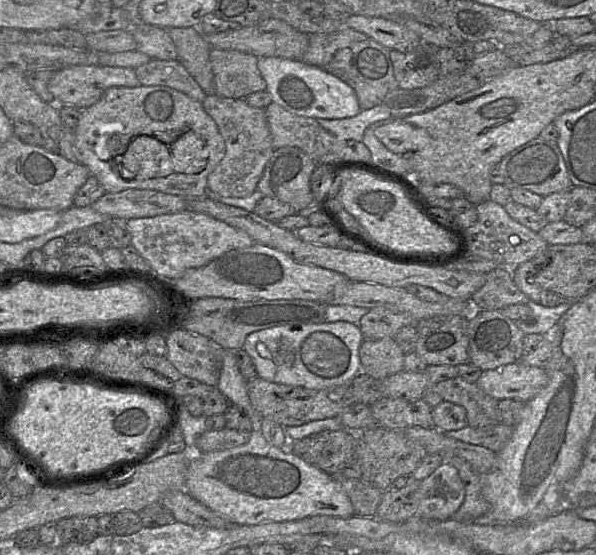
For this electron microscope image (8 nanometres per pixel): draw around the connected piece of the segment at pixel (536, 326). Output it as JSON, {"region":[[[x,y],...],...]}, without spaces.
{"region":[[[532,302],[529,306],[531,319],[529,321],[513,321],[525,334],[547,335],[557,324],[560,318],[571,307],[572,304],[560,304],[556,307],[544,307]]]}

